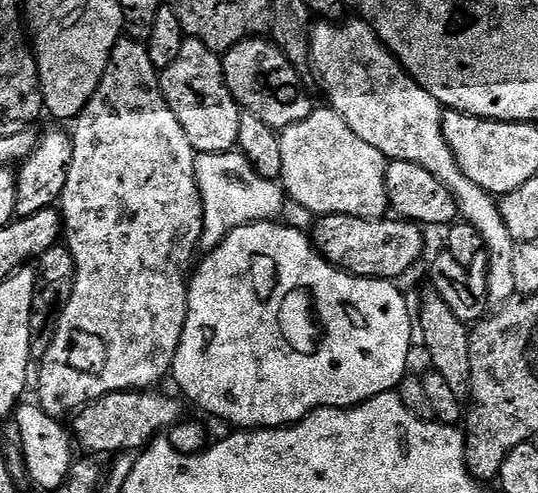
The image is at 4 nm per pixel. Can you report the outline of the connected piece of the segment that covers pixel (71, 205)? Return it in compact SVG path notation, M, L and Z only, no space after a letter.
M128 37L121 38L112 51L112 61L105 69L98 89L76 116L74 126L76 128L71 128L70 131L74 145L74 157L70 161L70 177L66 177L66 189L60 195L58 207L62 212L62 231L66 236L67 249L72 254L72 264L76 267L76 277L72 281L70 301L64 310L59 312L58 322L55 324L54 334L48 345L48 352L44 354L40 364L42 375L40 407L46 414L55 417L75 413L86 404L93 403L94 400L115 391L140 391L155 388L156 382L163 375L167 376L171 372L172 362L186 325L190 272L193 270L194 260L200 251L200 238L204 228L202 197L196 180L198 152L193 147L190 137L186 137L186 129L182 129L178 117L170 109L164 96L161 72L154 65L147 46L143 42L139 43L138 40L128 39Z

